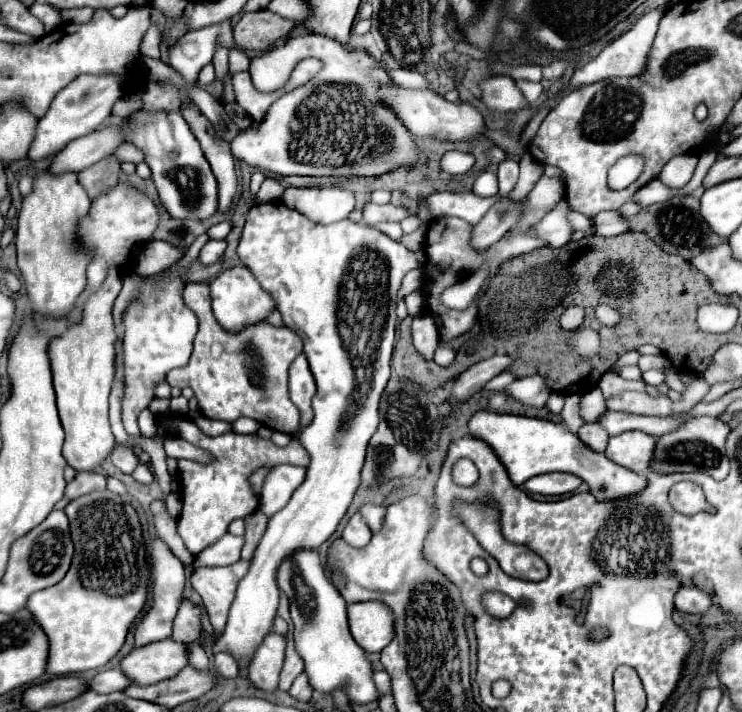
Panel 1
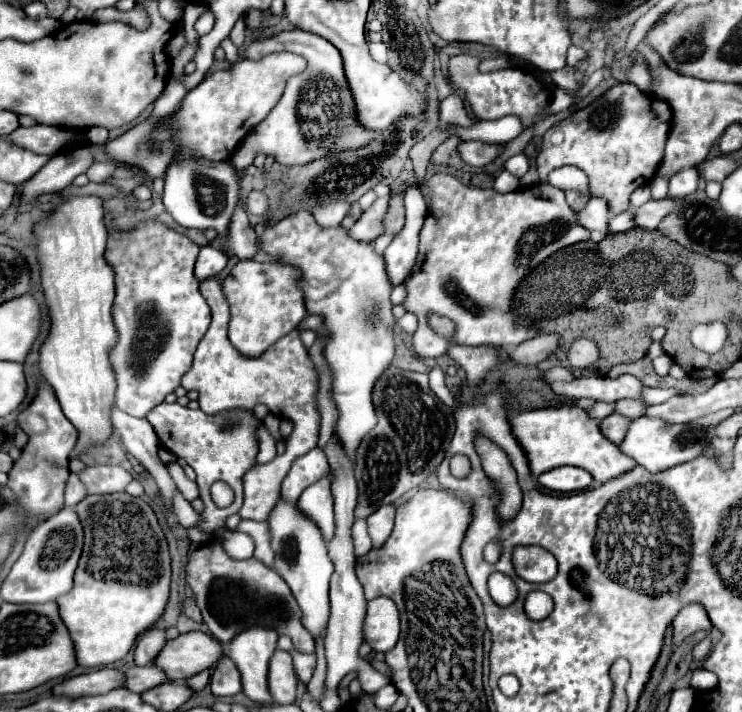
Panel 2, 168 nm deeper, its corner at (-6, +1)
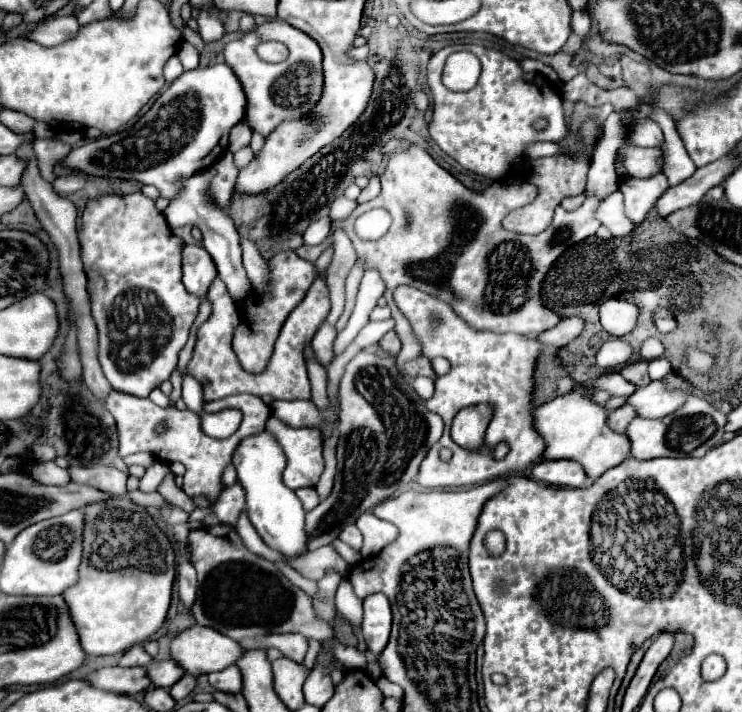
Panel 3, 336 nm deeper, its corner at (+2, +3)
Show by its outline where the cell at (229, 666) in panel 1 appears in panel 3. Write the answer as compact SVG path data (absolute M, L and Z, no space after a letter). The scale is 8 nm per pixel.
M229 666L221 672L211 672L209 684L221 692L241 692L241 672L237 666Z

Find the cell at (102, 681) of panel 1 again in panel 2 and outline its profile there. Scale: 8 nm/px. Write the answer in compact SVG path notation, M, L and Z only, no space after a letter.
M149 664L149 666L133 666L125 672L125 688L143 694L159 684L167 682L167 676L161 668Z

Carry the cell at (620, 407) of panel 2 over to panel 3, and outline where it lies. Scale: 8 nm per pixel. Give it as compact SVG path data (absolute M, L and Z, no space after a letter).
M655 380L645 388L637 388L633 396L627 398L627 404L633 404L637 416L643 418L663 418L683 406L687 394L679 390L667 390L663 382Z

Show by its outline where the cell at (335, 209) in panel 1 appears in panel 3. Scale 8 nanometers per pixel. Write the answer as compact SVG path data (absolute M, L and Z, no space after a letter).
M319 218L309 224L309 228L303 232L303 242L305 244L321 244L325 236L331 232L331 218Z

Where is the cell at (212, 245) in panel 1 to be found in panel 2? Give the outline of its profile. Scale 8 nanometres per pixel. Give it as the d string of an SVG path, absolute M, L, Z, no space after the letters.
M211 244L203 246L199 252L199 258L195 262L195 276L199 282L217 276L227 266L227 254Z

